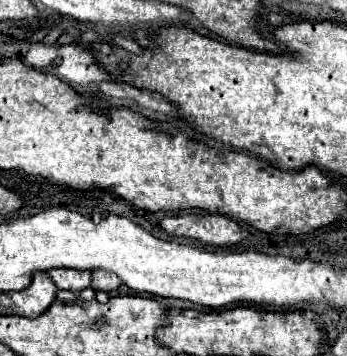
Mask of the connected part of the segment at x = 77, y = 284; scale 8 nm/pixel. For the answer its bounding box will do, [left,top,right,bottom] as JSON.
[49,267,91,293]

